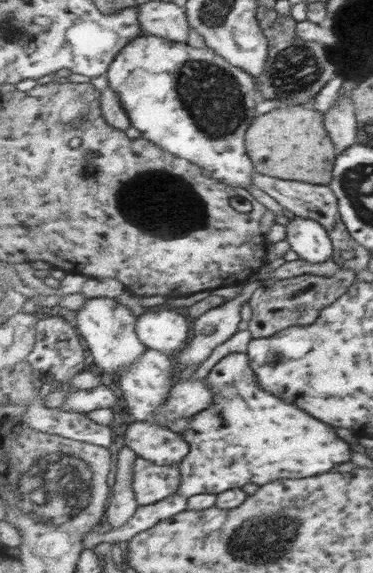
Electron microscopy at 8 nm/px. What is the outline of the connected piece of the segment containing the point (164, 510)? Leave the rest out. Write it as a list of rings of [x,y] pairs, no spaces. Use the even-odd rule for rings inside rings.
[[[248,352],[226,355],[212,367],[205,380],[208,380],[209,388],[215,392],[214,404],[209,409],[194,415],[189,427],[182,434],[190,444],[191,451],[181,462],[181,486],[168,499],[146,506],[139,505],[137,513],[131,516],[124,526],[107,530],[98,528],[88,533],[82,542],[85,550],[104,542],[117,544],[122,541],[132,541],[136,536],[156,527],[162,521],[180,515],[188,508],[189,498],[196,494],[219,495],[221,492],[242,488],[246,484],[257,484],[261,487],[280,479],[308,478],[308,476],[330,472],[334,466],[352,460],[350,446],[342,438],[338,438],[332,426],[314,420],[314,416],[296,408],[294,404],[286,406],[286,402],[274,394],[270,396],[268,389],[259,383]]]

